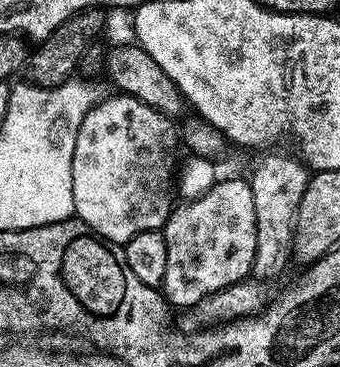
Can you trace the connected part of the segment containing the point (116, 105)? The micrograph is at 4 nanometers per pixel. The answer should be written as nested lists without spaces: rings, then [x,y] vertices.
[[[115,95],[103,96],[98,105],[93,105],[84,115],[84,123],[80,123],[80,131],[76,131],[76,151],[72,151],[72,199],[74,200],[74,211],[77,220],[82,221],[88,227],[92,227],[94,233],[98,233],[105,241],[111,241],[117,245],[124,246],[126,242],[132,240],[141,232],[152,232],[161,230],[166,221],[170,218],[172,204],[170,205],[170,189],[172,193],[172,182],[176,177],[176,161],[174,165],[174,156],[180,150],[180,133],[175,123],[169,116],[163,114],[160,110],[153,109],[148,103],[141,102],[137,97]]]

